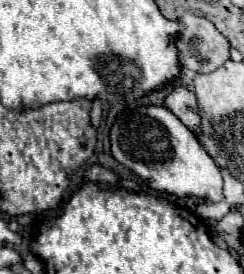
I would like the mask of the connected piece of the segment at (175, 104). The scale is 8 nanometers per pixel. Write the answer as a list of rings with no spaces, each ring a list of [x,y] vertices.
[[[173,86],[173,90],[165,96],[165,106],[193,132],[199,132],[201,118],[197,116],[197,100],[191,90],[185,86]]]

